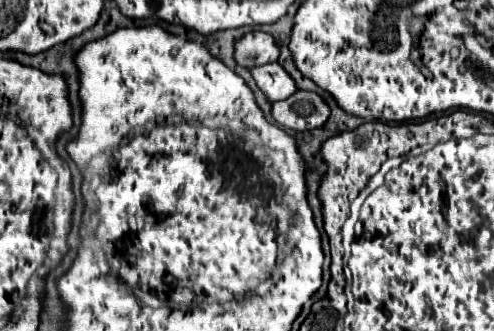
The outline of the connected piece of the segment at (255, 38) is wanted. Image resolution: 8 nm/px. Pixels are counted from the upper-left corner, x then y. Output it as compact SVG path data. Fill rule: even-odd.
M249 32L235 44L235 60L245 68L277 62L279 46L267 32Z

